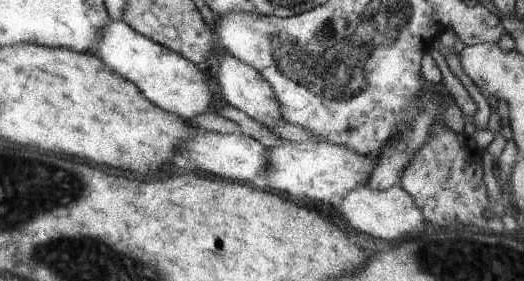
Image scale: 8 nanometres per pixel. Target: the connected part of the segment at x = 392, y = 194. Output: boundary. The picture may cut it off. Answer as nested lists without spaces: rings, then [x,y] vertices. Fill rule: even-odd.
[[[367,184],[353,188],[341,202],[339,202],[347,224],[361,232],[367,232],[375,238],[383,240],[399,240],[405,234],[415,234],[421,232],[425,226],[425,218],[420,214],[419,208],[411,200],[411,196],[397,185],[391,186],[386,190],[371,190]]]

